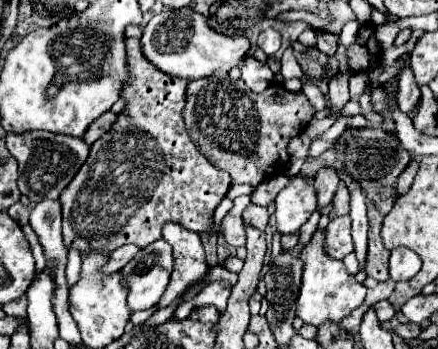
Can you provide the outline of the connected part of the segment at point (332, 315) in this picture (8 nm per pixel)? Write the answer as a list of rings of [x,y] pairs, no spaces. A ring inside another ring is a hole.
[[[317,229],[311,241],[303,247],[299,259],[303,261],[303,277],[301,291],[297,297],[297,317],[301,317],[309,325],[323,323],[339,323],[353,309],[357,309],[365,299],[365,287],[355,281],[351,273],[347,273],[343,261],[333,259],[325,251],[325,229]]]

